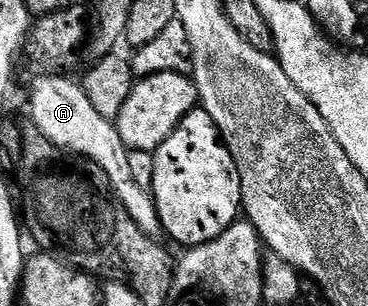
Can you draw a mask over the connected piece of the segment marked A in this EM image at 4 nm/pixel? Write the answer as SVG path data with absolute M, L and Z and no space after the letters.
M40 75L35 78L36 82L32 85L31 124L39 127L42 135L46 135L46 139L54 142L59 149L66 149L73 155L87 157L89 161L98 163L98 167L106 171L112 190L116 193L117 202L122 206L127 217L147 237L159 238L164 233L164 228L158 219L156 200L152 198L149 190L138 187L138 183L134 183L128 158L130 151L122 143L115 124L102 119L102 115L94 111L90 99L86 99L83 88L64 76Z

